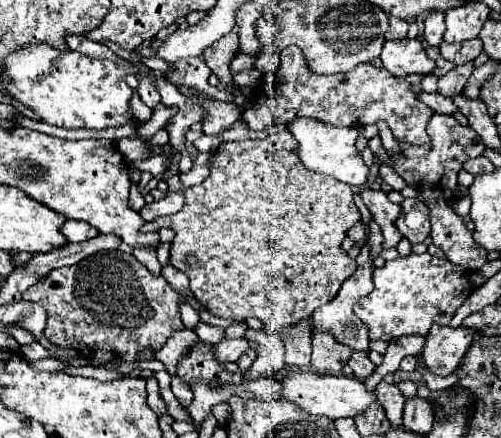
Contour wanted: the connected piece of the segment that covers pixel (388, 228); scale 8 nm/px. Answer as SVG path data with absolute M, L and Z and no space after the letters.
M364 188L358 192L362 202L368 206L374 222L380 226L382 230L382 236L384 236L384 246L388 248L394 248L402 236L398 234L398 228L396 228L396 218L400 216L400 206L398 204L392 204L386 196L386 192L382 190L370 190L370 188Z

